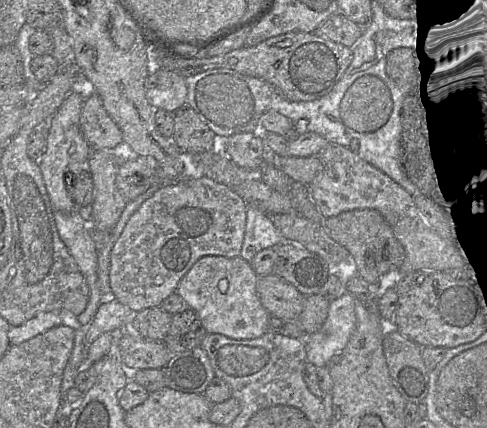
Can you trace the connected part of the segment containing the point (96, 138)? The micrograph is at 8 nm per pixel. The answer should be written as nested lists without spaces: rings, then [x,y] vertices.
[[[96,92],[84,101],[80,127],[92,150],[111,150],[123,142],[121,130],[107,114]]]

